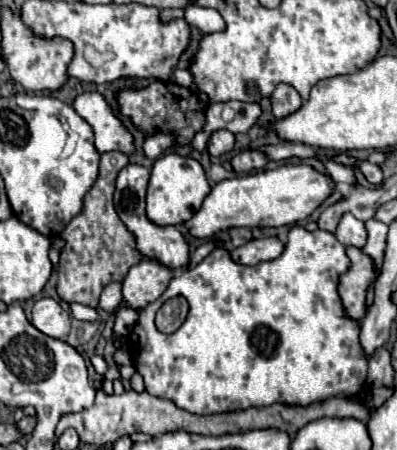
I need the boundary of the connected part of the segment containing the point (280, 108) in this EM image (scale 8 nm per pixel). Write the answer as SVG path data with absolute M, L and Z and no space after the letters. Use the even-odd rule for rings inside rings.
M280 84L272 94L272 114L276 120L286 118L302 106L302 98L292 86Z

